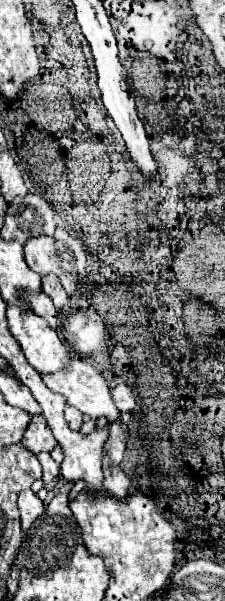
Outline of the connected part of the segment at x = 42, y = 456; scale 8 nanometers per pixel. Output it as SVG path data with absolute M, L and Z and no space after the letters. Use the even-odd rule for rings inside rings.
M38 453L38 461L42 463L42 469L44 469L44 475L42 475L44 483L50 483L52 479L58 477L60 465L50 457L50 453Z

